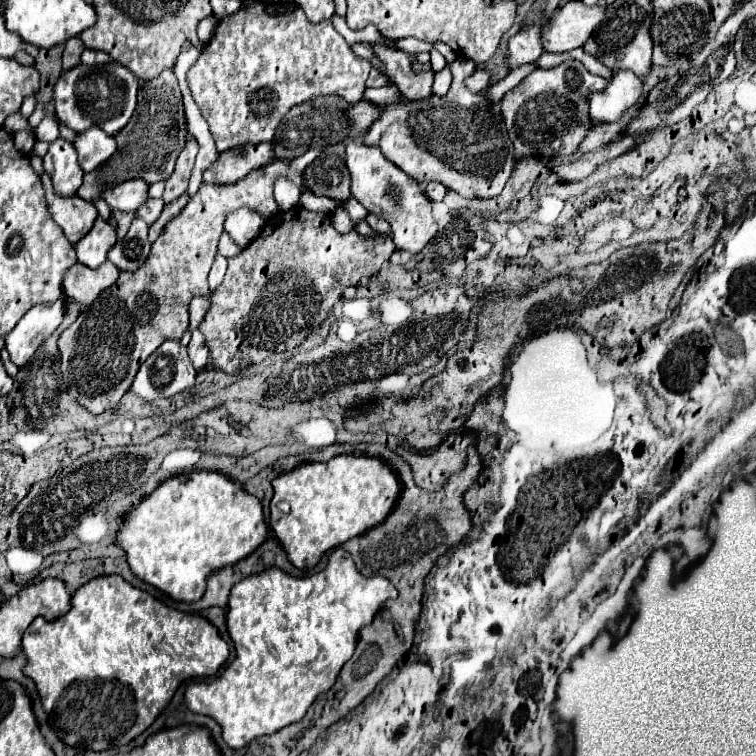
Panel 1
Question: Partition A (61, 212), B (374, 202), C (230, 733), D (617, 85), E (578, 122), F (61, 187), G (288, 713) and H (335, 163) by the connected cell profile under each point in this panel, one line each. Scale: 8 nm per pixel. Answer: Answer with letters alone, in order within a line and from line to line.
A
B
C G
D
E
F
H

